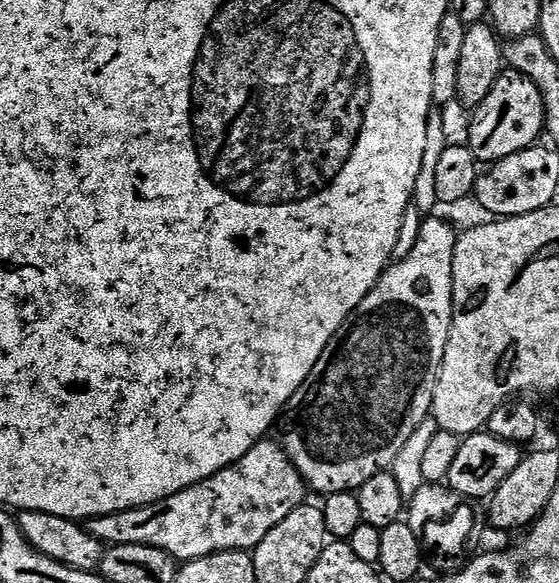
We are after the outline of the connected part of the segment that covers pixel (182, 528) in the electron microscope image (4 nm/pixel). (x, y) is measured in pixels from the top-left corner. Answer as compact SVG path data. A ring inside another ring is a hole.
M269 442L255 444L238 463L224 467L219 473L207 477L207 481L199 481L163 501L90 519L87 530L100 543L109 547L151 545L155 549L163 549L178 561L207 557L214 555L216 551L252 552L253 548L259 545L259 541L263 541L263 537L267 537L267 533L271 533L271 529L275 529L275 525L279 525L279 521L287 517L287 513L306 502L307 484L304 477L295 469L280 442Z

